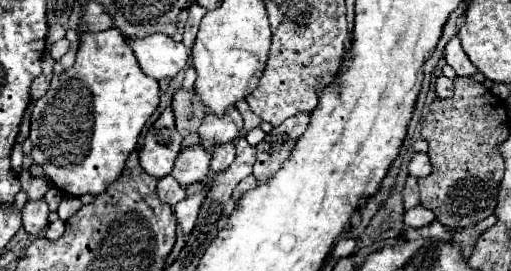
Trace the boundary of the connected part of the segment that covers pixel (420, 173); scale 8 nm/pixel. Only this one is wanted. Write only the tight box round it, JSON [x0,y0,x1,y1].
[409,153,431,177]

